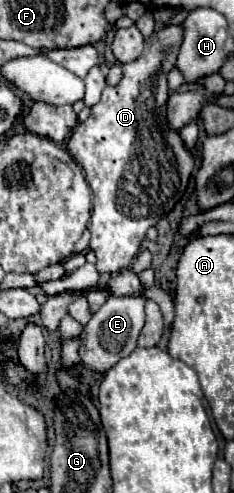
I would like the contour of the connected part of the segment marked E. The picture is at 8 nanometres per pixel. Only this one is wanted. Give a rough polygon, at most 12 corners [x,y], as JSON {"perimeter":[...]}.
{"perimeter":[[114,297],[80,335],[80,363],[110,371],[136,349],[144,297]]}

